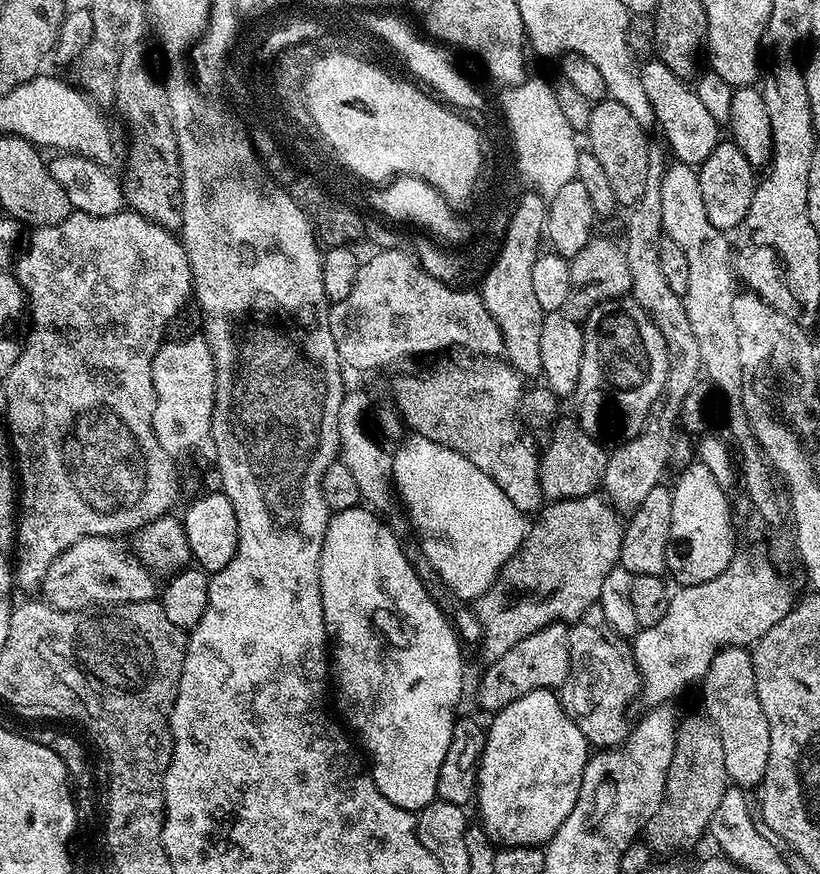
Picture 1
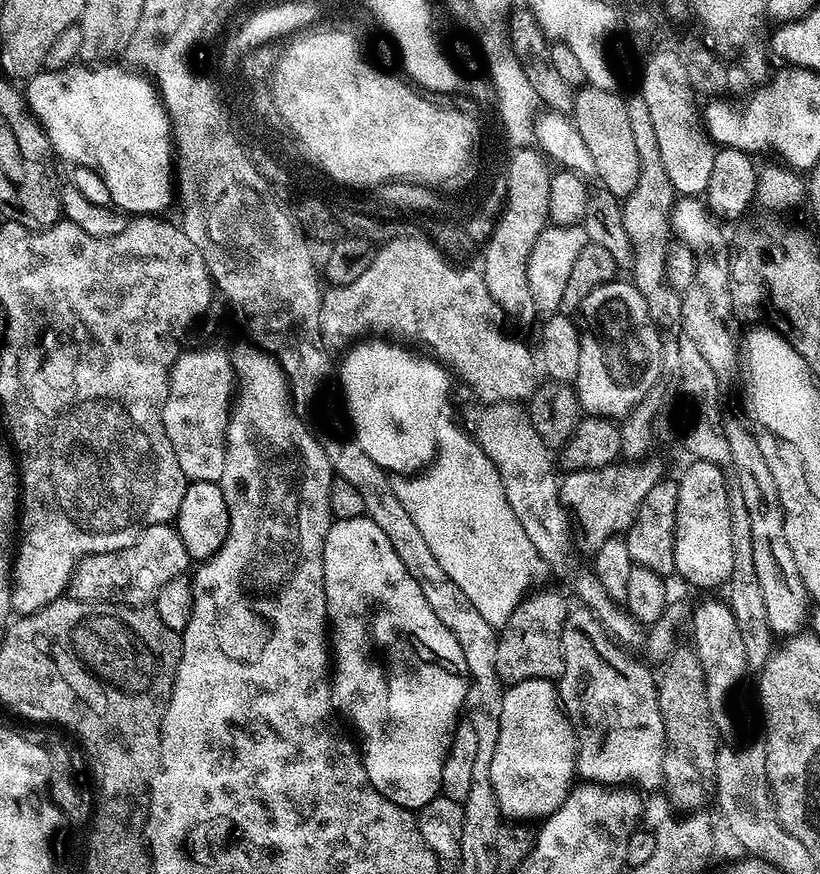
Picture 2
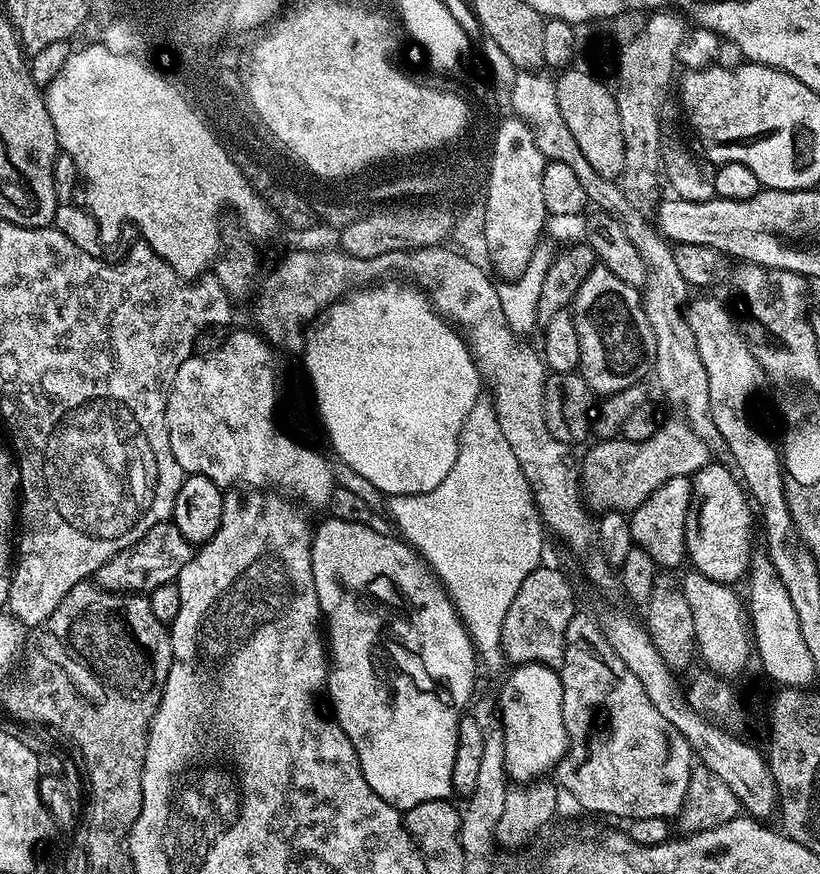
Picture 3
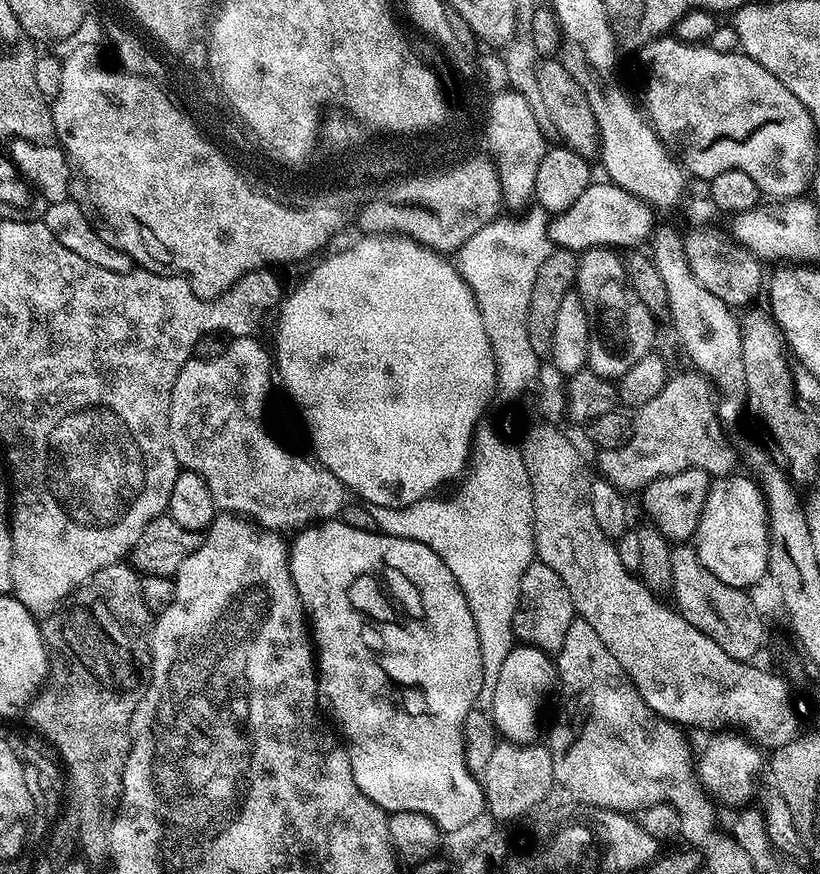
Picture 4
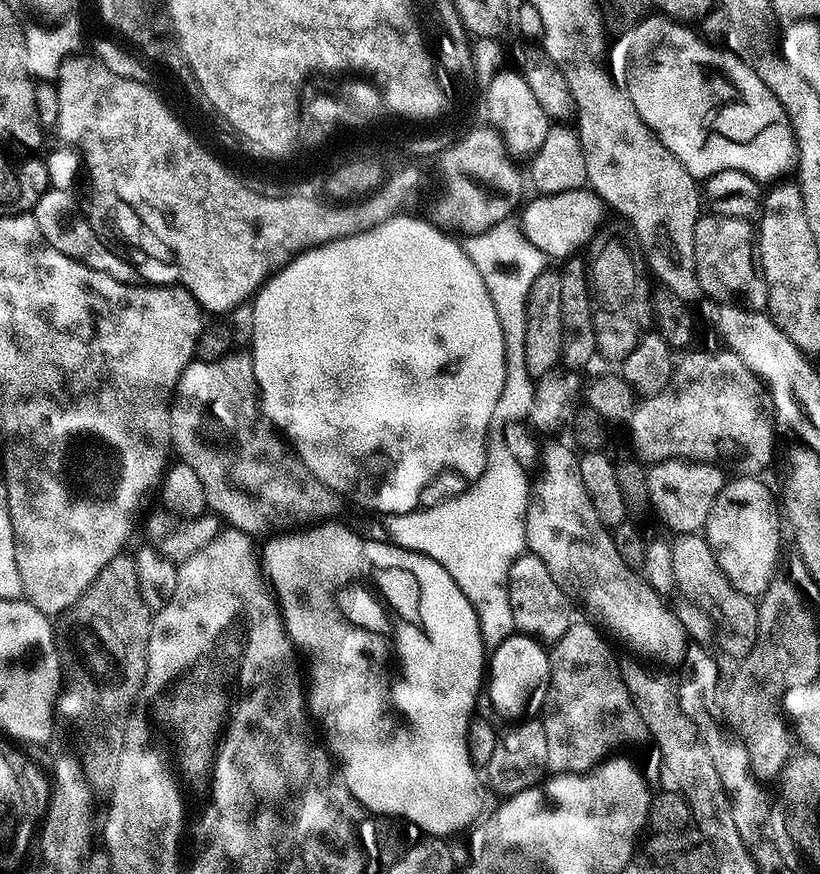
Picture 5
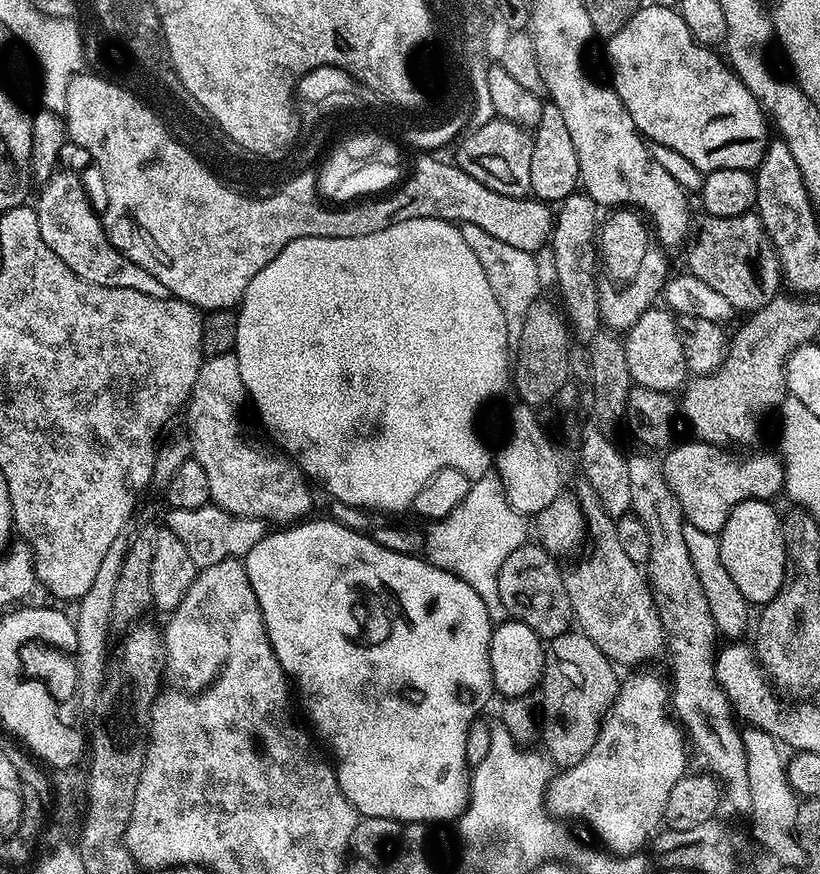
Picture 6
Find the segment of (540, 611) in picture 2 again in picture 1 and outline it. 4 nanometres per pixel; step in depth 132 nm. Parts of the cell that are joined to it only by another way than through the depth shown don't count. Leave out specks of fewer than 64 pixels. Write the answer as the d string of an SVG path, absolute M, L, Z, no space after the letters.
M552 623L542 626L536 633L522 638L516 646L510 646L502 658L491 661L480 680L480 704L495 714L501 708L510 706L522 694L530 694L534 690L550 688L559 690L566 682L570 670L570 650L568 649L567 623Z

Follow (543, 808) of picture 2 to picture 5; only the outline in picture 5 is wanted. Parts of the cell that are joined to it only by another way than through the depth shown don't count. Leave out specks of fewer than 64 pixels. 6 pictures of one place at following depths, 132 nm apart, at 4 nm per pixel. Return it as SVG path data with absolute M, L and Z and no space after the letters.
M513 634L510 638L506 638L506 642L502 642L497 648L491 649L490 659L486 664L486 700L488 696L493 710L498 715L516 716L512 718L520 718L527 713L524 711L527 710L528 703L532 700L532 695L536 691L539 693L547 685L548 671L550 670L548 654L549 649L541 641L537 640L534 636L526 636L523 634Z

